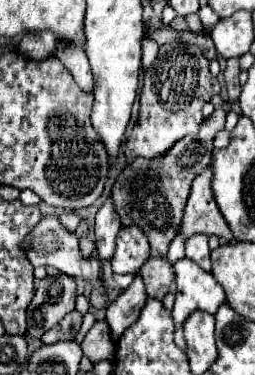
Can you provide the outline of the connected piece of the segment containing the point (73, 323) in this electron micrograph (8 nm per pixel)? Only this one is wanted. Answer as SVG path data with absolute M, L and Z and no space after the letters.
M72 311L70 315L66 315L66 319L62 319L62 323L58 327L46 331L46 335L42 335L42 341L46 345L58 343L58 341L64 341L64 339L70 341L80 331L80 323L82 323L82 315L78 311Z

